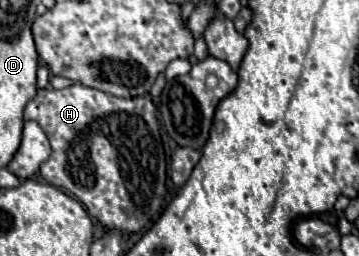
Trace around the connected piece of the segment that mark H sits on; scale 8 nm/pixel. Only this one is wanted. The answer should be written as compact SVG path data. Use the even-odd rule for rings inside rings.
M71 85L59 91L37 91L23 115L37 121L51 141L53 153L41 165L41 177L77 197L107 231L131 235L153 225L167 195L167 161L155 113L157 105L149 95L119 99L97 89Z

